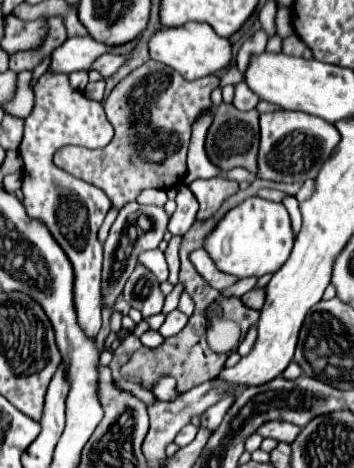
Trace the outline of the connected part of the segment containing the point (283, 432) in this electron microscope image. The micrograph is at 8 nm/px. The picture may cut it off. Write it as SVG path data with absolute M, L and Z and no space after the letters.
M266 421L256 429L256 433L262 437L272 437L276 441L292 443L296 439L296 433L300 433L300 427L296 427L288 421Z

